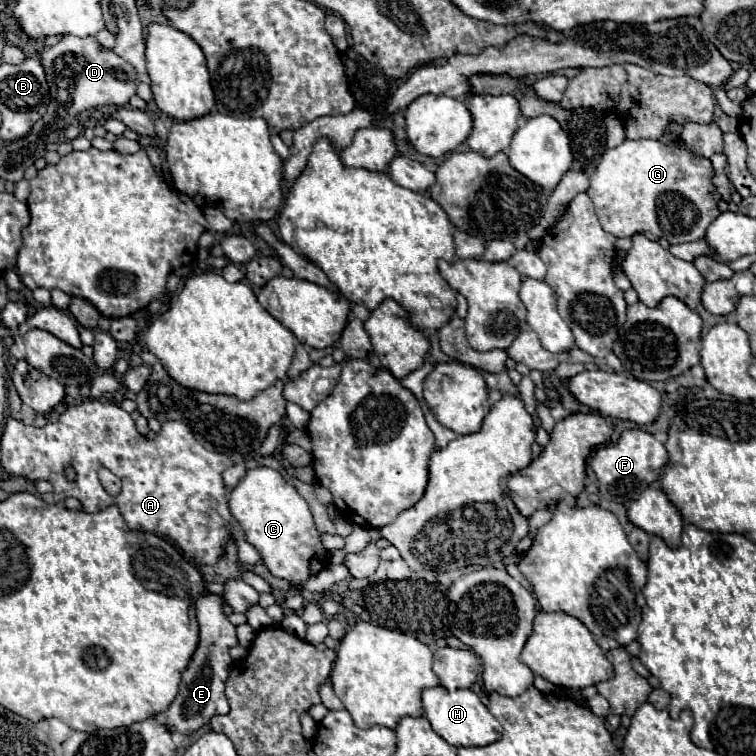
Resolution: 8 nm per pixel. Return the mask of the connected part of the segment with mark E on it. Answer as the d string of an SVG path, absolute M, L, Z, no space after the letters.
M212 593L200 597L196 603L196 615L198 615L198 623L200 623L200 643L198 643L198 649L196 649L190 665L182 673L180 693L170 703L170 707L166 711L166 721L164 721L172 733L182 733L182 735L190 735L196 729L200 729L202 725L210 723L210 719L214 715L226 715L230 711L228 699L224 695L224 683L228 679L230 665L232 665L228 651L230 651L230 647L238 645L236 627L226 619L224 611L222 611L222 597L212 595Z

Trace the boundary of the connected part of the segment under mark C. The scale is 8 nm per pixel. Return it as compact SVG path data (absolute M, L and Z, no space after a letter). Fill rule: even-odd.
M248 469L230 493L230 513L246 531L248 543L252 543L260 551L264 565L270 569L272 575L300 585L310 575L316 575L322 569L326 555L320 549L320 533L314 527L310 507L298 495L294 485L290 485L276 469ZM314 557L316 567L310 565Z

